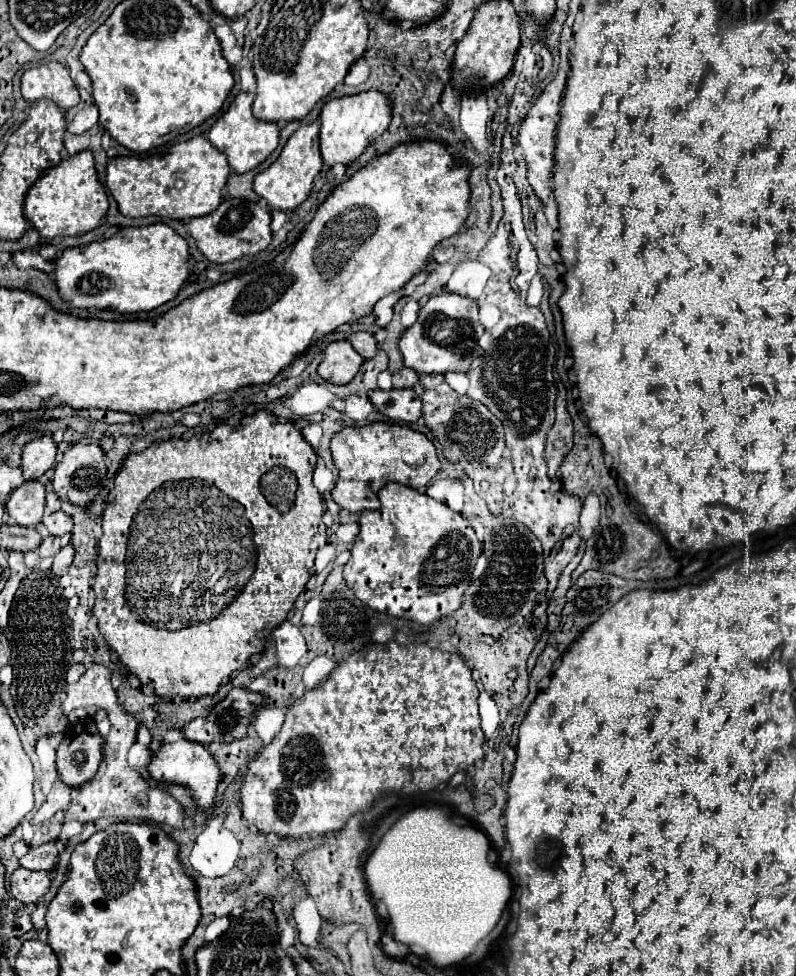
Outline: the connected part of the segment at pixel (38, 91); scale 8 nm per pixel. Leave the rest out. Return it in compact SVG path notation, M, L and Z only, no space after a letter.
M47 62L25 70L21 78L21 94L27 102L41 98L53 100L61 110L79 104L79 90L71 80L69 70L59 62Z

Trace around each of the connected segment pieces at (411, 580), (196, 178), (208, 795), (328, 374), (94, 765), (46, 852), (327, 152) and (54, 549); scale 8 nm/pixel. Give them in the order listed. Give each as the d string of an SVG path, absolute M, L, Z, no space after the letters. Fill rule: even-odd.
M399 482L385 484L379 490L379 504L381 506L377 510L361 512L359 534L353 542L351 558L343 570L347 586L369 608L423 626L453 614L461 608L463 594L471 584L471 574L481 554L481 542L477 540L475 530L459 512L453 512L449 506L435 502L427 494L421 494L409 486L401 486Z
M197 136L171 145L165 154L155 154L149 158L133 158L133 156L111 158L107 162L107 188L115 198L119 212L123 216L137 218L137 216L153 214L153 216L165 216L175 220L189 220L193 216L205 216L221 204L221 190L229 174L231 168L227 164L225 154L213 148L205 136Z
M185 738L171 742L171 744L163 744L153 754L153 760L149 764L149 774L153 780L167 782L167 784L179 784L179 786L187 788L195 800L195 810L199 814L213 812L215 792L217 792L217 786L221 782L221 770L219 770L213 754L209 752L209 748L205 744L197 744L197 742L191 742Z
M339 340L327 346L325 358L319 364L317 372L323 380L343 386L357 376L357 370L361 370L361 364L363 364L361 354L357 354L357 350L353 350L353 346L347 340Z
M93 720L71 724L57 748L59 778L71 788L89 782L101 764L101 746L103 738Z
M45 842L45 844L41 844L41 846L31 848L31 850L19 860L19 864L21 864L23 868L27 868L27 870L45 870L45 872L49 872L49 870L53 870L57 856L59 856L59 852L57 852L55 844L53 844L53 842Z
M377 90L361 92L355 96L343 96L327 102L319 116L319 144L321 144L321 156L325 166L335 164L351 164L355 162L369 144L373 144L389 126L391 122L391 106L385 98L385 94Z
M47 536L41 546L39 546L39 556L41 558L49 558L49 556L55 556L59 550L63 548L61 544L61 538L55 538L55 536Z

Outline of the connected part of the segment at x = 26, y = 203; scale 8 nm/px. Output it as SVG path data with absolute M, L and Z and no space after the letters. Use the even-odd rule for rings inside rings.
M89 150L79 152L75 156L65 158L55 168L47 170L25 194L23 200L23 216L31 226L39 232L41 238L55 236L77 236L85 234L99 226L105 212L109 208L109 200L105 188L97 178L97 170L93 164L93 154Z

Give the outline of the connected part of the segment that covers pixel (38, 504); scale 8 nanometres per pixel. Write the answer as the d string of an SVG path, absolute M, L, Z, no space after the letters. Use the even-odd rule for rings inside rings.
M25 482L19 486L5 504L7 514L13 524L33 528L41 522L45 514L45 488L41 482Z

